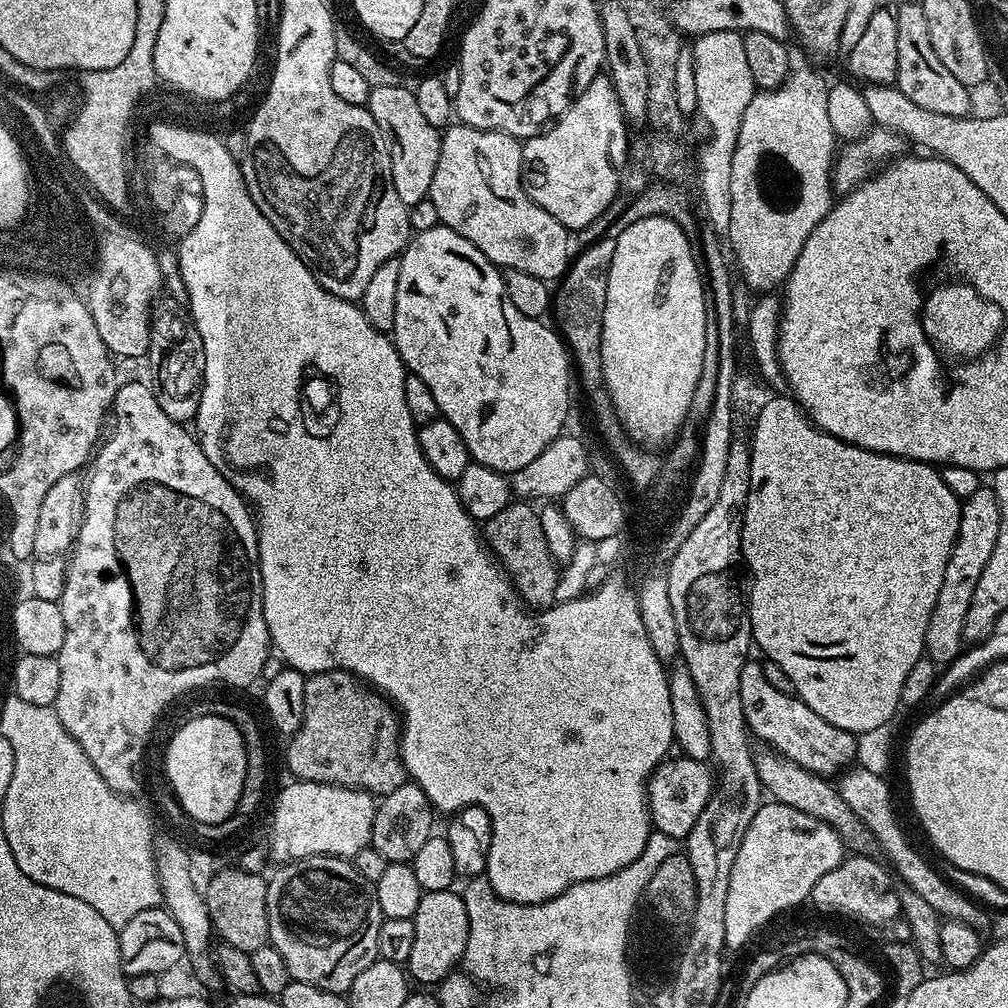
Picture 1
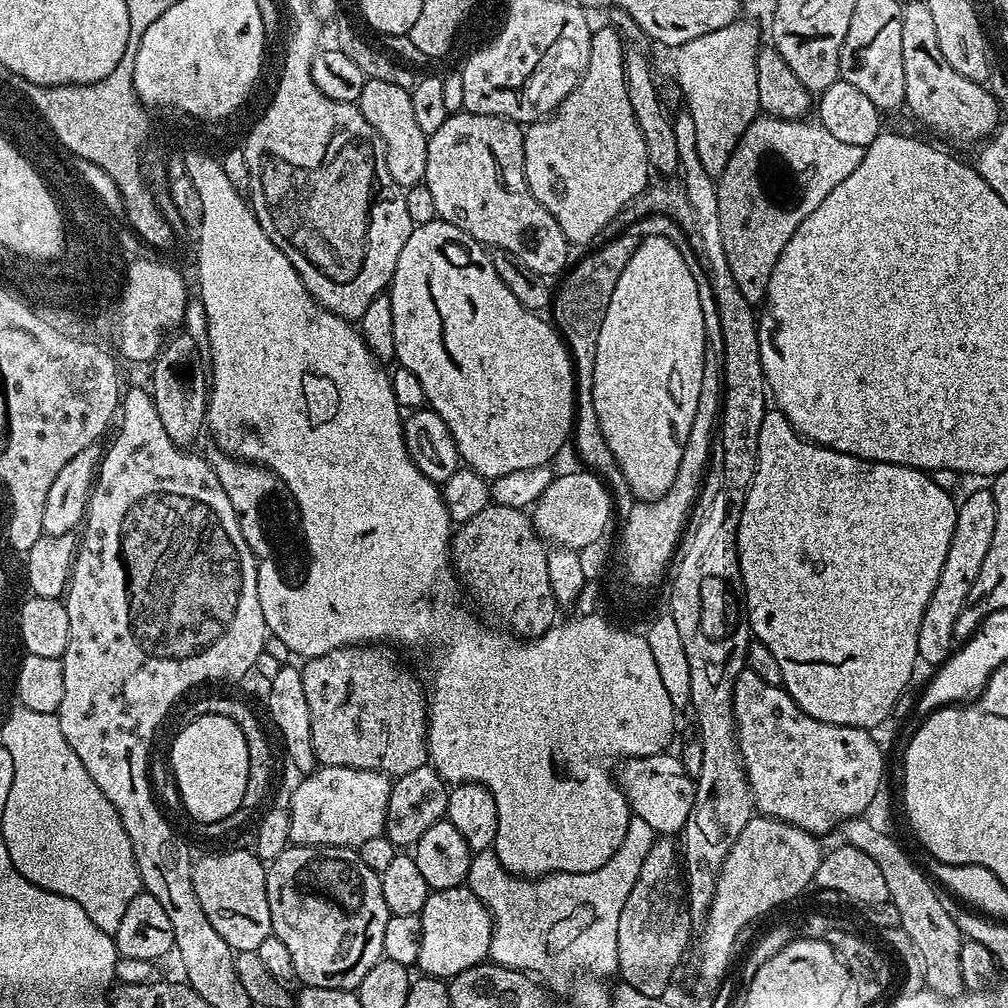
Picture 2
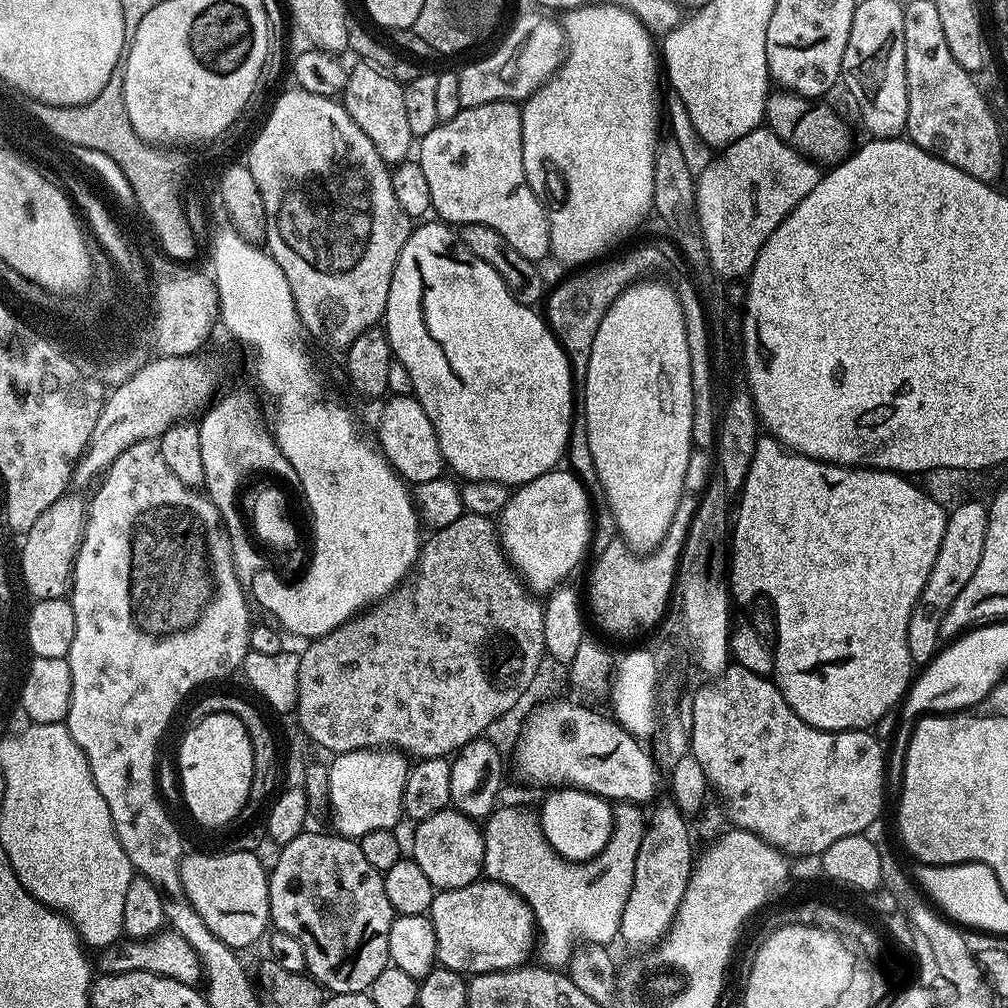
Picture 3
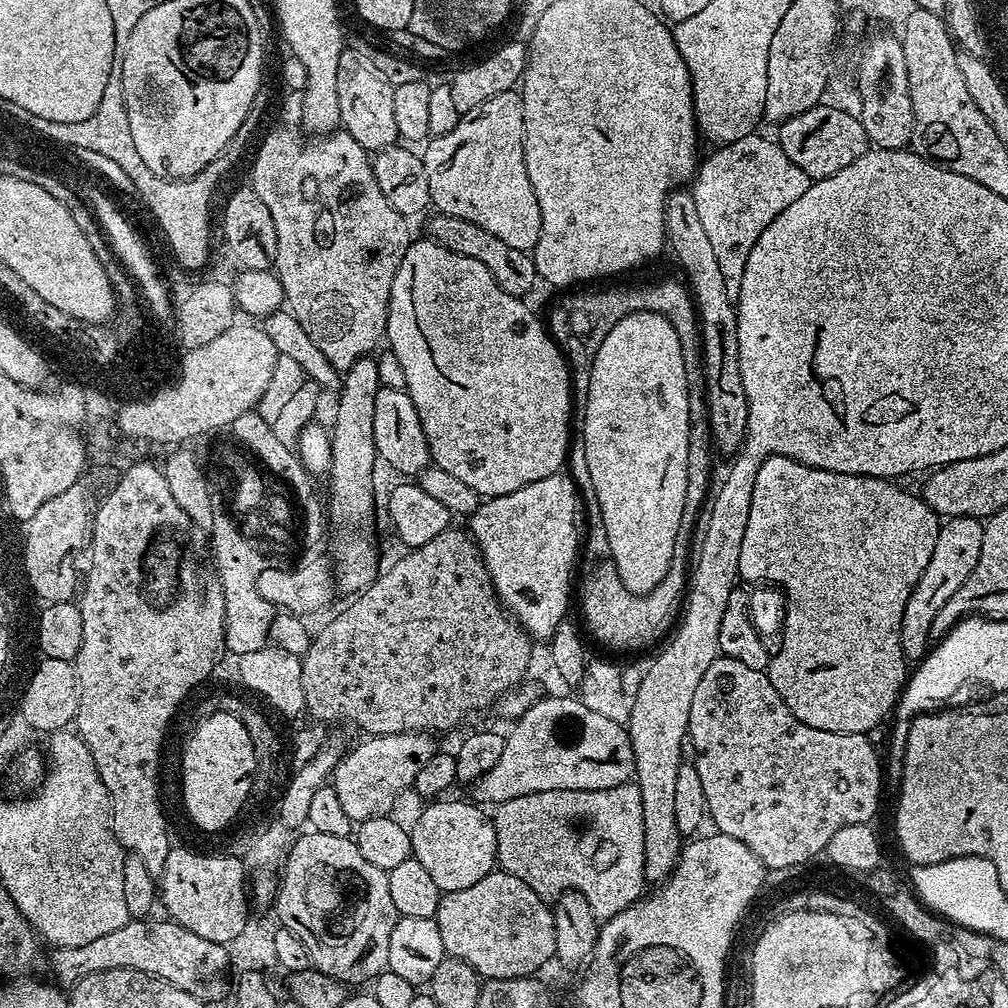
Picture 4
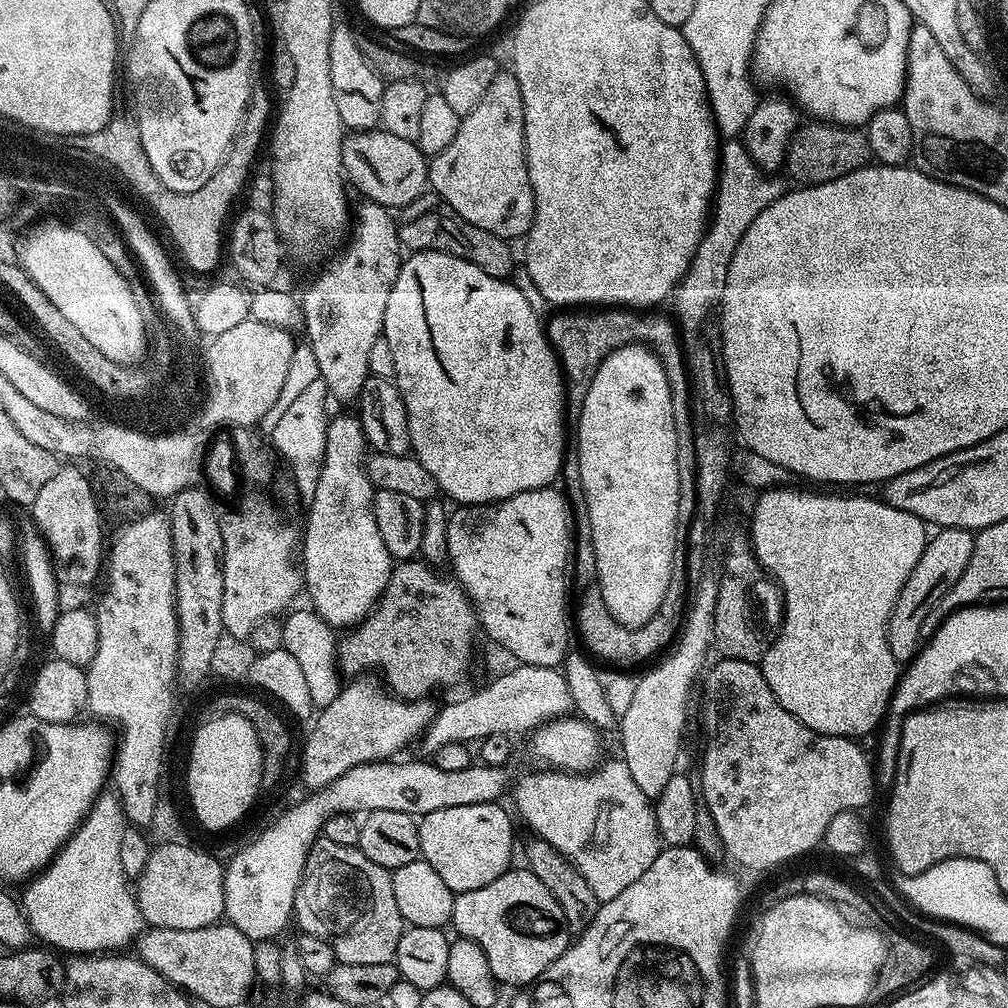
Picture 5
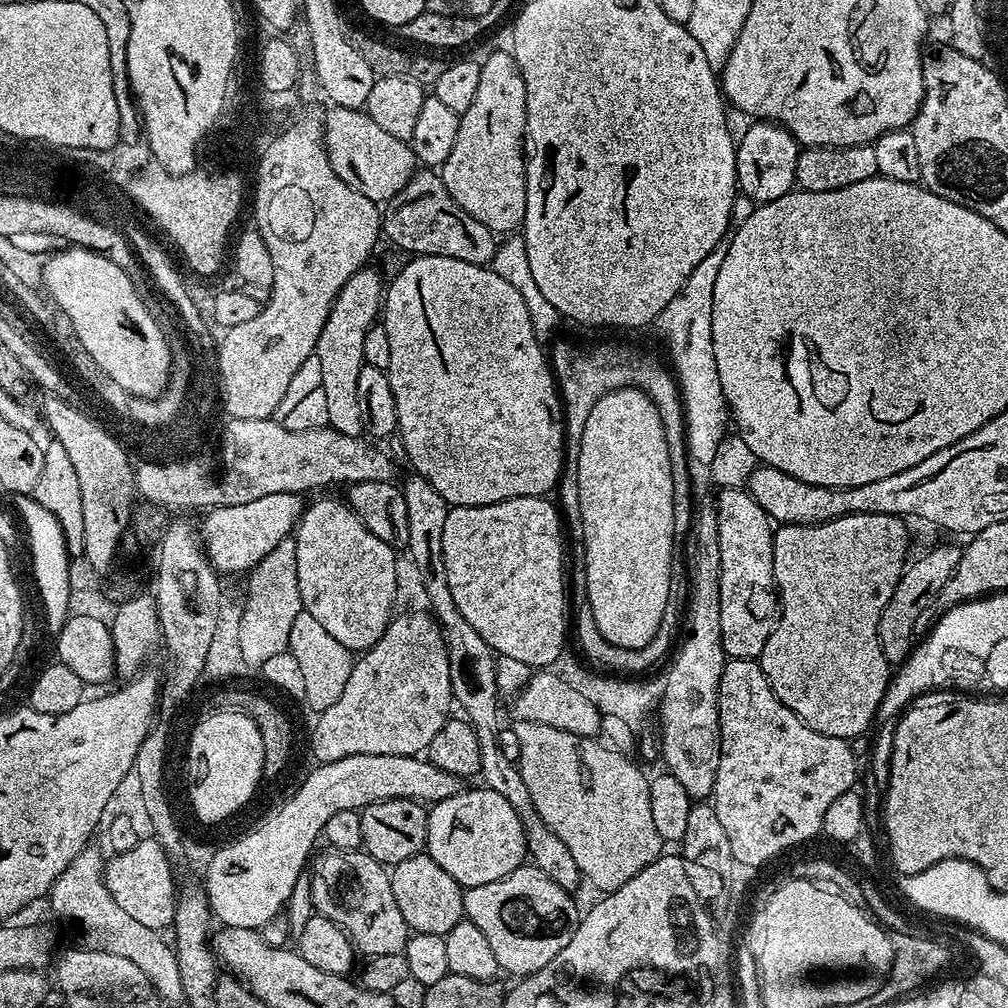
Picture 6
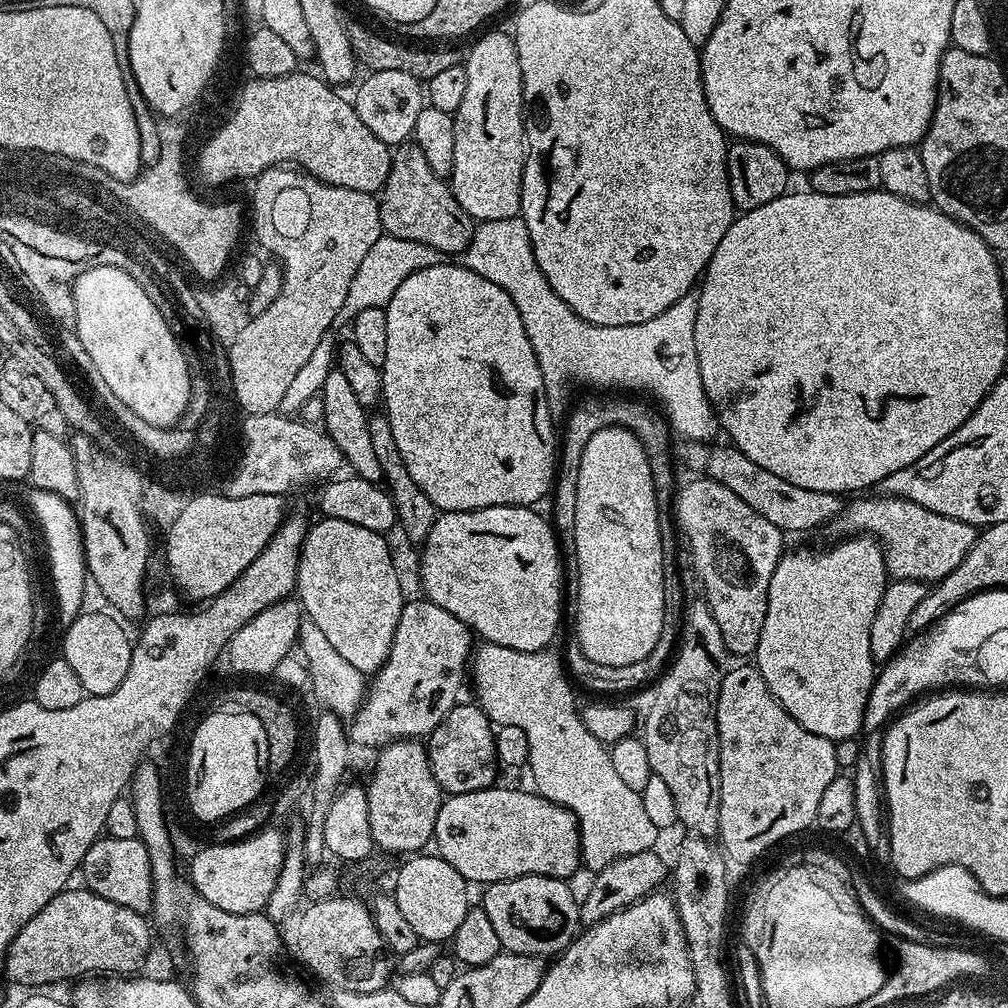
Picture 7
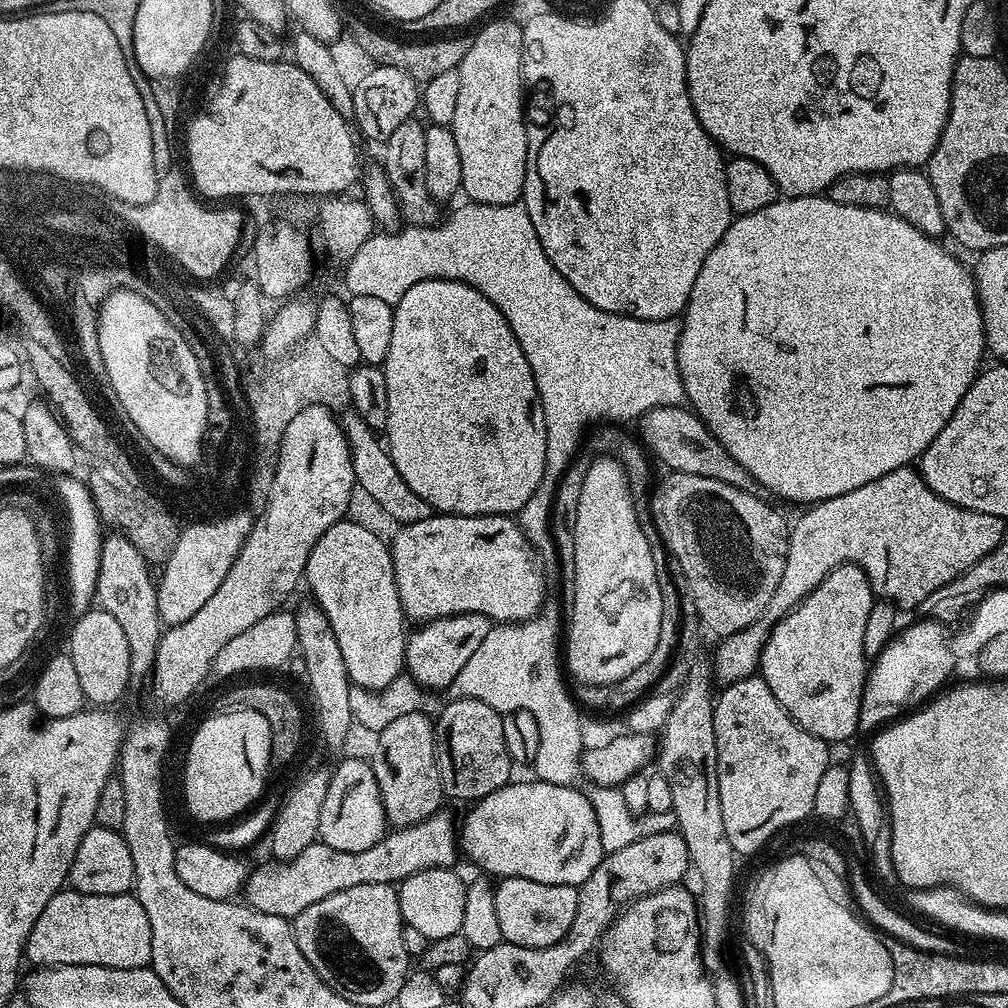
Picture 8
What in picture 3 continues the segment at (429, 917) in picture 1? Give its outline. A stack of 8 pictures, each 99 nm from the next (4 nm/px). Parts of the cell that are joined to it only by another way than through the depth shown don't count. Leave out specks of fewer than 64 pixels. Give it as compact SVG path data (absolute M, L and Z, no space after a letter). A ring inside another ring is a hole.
M481 878L470 886L446 888L432 897L430 919L436 939L436 959L439 967L449 968L461 974L497 972L507 968L518 968L525 963L528 948L533 947L536 930L532 912L515 892L496 880Z

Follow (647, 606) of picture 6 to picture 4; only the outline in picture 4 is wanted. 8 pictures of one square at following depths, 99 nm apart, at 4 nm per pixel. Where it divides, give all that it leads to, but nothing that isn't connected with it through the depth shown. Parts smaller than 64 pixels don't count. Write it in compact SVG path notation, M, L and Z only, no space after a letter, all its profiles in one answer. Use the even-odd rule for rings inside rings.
M660 316L630 318L624 320L624 324L614 326L612 336L608 336L608 341L604 343L603 350L598 350L596 372L592 372L590 382L588 412L583 418L584 433L588 436L588 468L586 469L586 476L588 476L589 482L592 483L592 492L596 495L597 506L600 507L600 520L604 523L604 536L608 539L607 555L614 558L615 564L620 564L620 576L623 578L624 584L628 584L628 588L636 588L636 592L640 592L640 588L652 588L652 584L656 584L656 580L660 580L660 576L664 576L664 568L668 568L668 556L672 556L672 536L676 536L676 520L680 520L680 500L684 500L684 368L680 368L680 348L676 348L676 336L672 332L672 328L668 328L668 324L664 324L664 320L660 320Z

